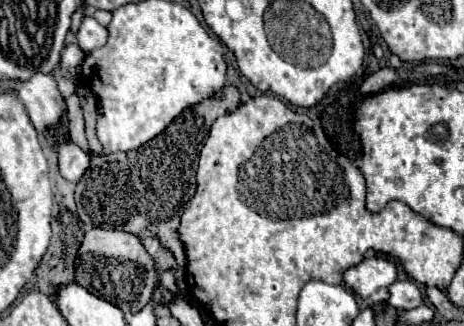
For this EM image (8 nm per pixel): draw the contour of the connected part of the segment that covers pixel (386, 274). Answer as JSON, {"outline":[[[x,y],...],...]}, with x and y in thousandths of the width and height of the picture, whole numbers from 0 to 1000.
{"outline":[[[834,788],[782,794],[769,819],[748,825],[744,837],[744,874],[756,880],[782,917],[795,911],[804,929],[834,923],[838,874],[851,862],[856,862],[856,819]]]}

